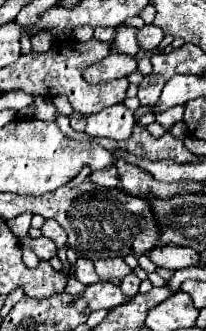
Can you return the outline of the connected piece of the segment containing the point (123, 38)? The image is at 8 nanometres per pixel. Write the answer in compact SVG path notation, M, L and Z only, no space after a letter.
M119 27L117 37L115 37L115 47L121 49L123 53L137 55L139 45L135 45L135 29L133 27Z

